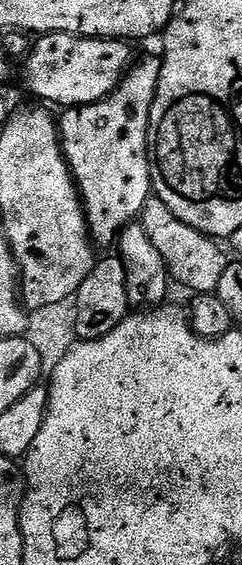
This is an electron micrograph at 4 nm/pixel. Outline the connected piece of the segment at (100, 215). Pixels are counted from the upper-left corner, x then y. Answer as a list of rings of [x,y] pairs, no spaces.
[[[148,57],[145,61],[137,60],[124,74],[120,85],[108,97],[98,103],[75,109],[64,109],[58,117],[60,145],[64,148],[64,157],[68,168],[76,179],[76,188],[84,202],[84,216],[88,219],[88,233],[97,246],[115,246],[120,233],[127,225],[133,224],[143,214],[152,192],[152,172],[148,158],[148,128],[150,127],[150,107],[158,91],[161,58]]]

